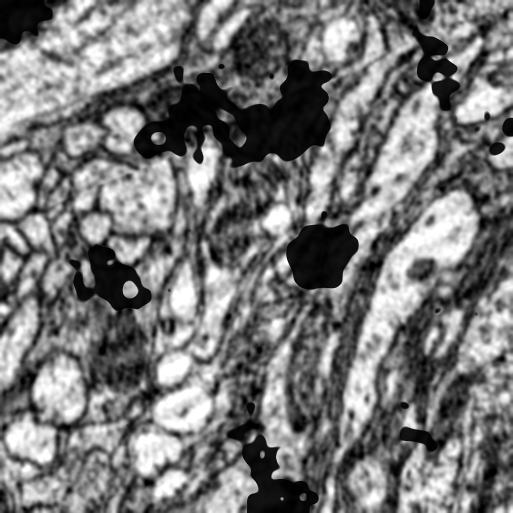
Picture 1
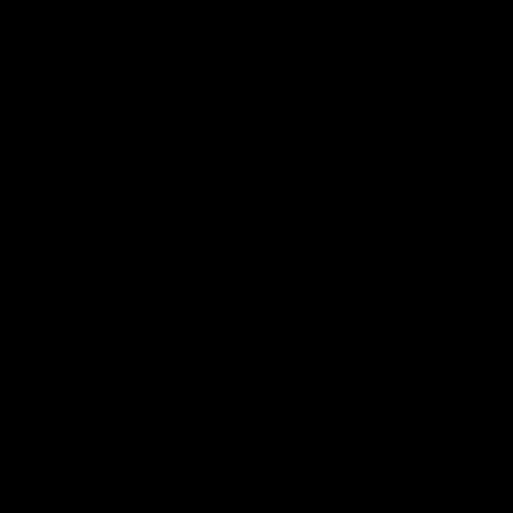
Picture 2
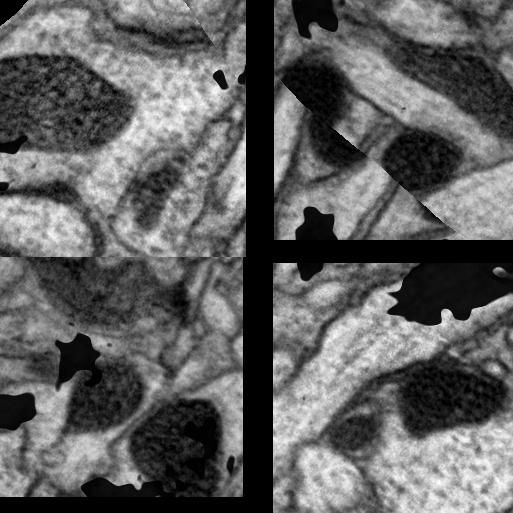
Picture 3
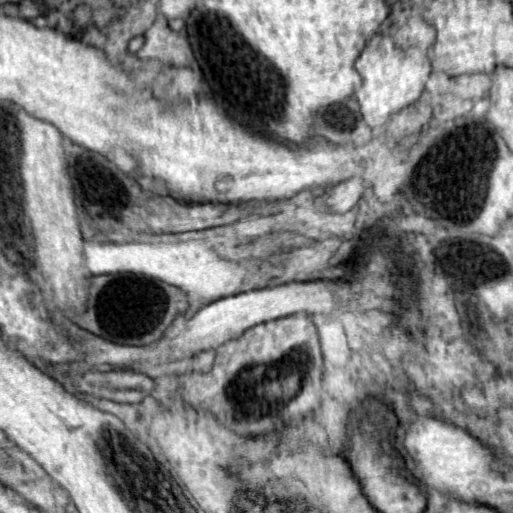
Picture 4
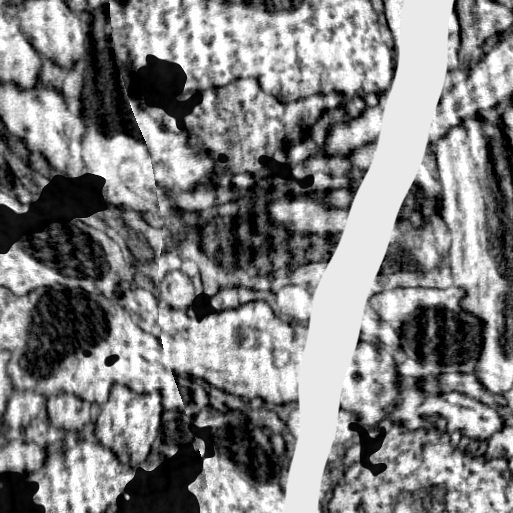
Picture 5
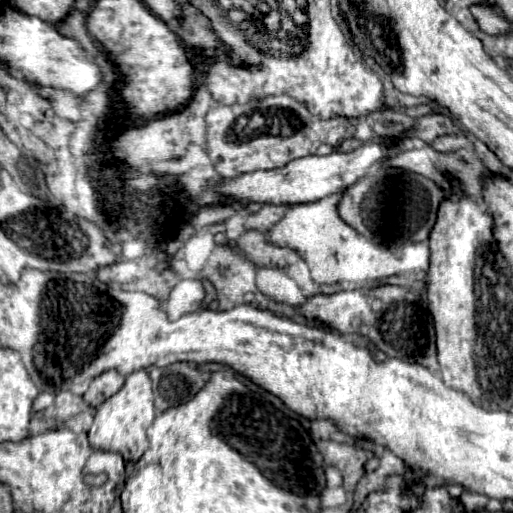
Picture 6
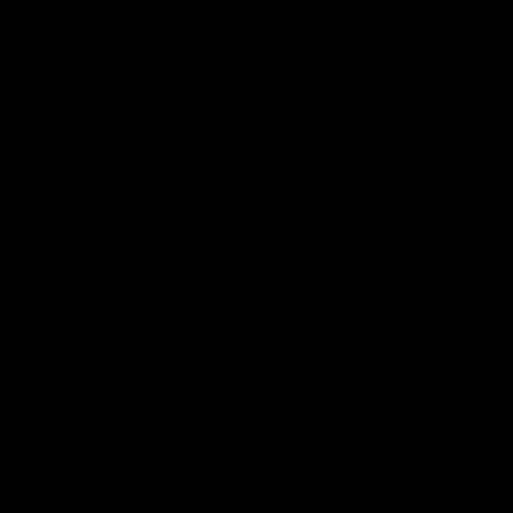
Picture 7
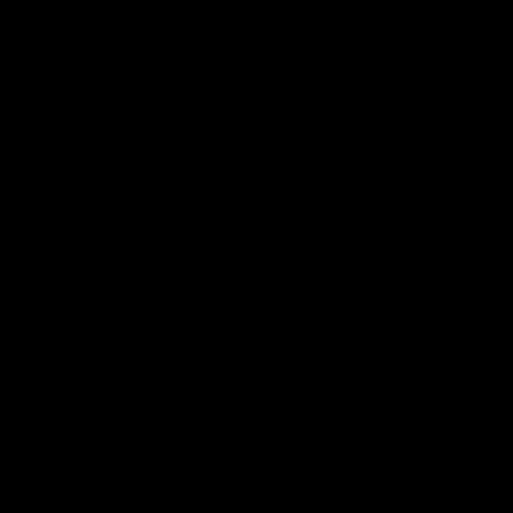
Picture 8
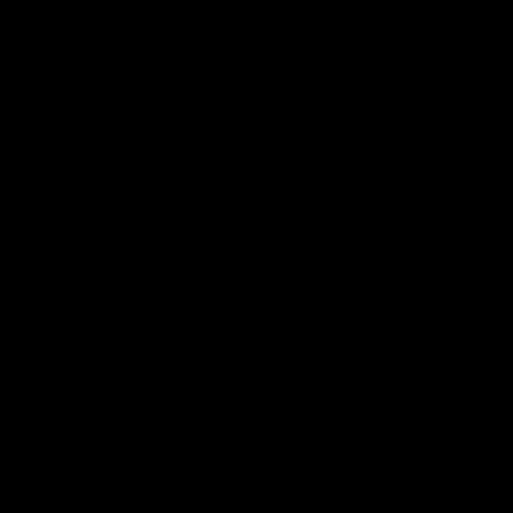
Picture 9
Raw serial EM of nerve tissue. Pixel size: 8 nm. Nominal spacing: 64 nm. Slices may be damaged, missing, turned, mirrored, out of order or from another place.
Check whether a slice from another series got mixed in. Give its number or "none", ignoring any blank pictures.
1

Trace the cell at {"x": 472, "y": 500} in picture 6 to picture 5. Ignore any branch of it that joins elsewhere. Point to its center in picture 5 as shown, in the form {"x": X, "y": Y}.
{"x": 504, "y": 445}

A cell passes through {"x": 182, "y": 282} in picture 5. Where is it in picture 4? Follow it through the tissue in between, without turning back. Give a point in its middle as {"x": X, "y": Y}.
{"x": 343, "y": 196}

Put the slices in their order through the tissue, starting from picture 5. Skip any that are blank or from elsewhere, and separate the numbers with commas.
5, 3, 6, 4

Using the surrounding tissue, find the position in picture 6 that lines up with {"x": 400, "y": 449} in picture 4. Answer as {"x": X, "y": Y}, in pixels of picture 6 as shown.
{"x": 121, "y": 70}

